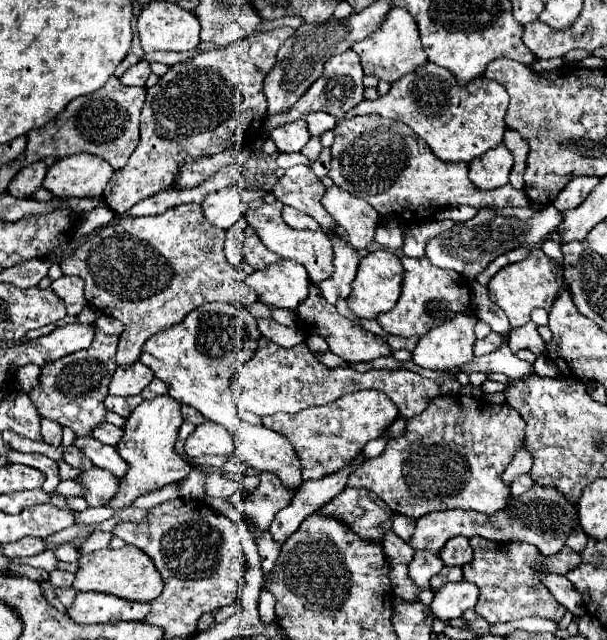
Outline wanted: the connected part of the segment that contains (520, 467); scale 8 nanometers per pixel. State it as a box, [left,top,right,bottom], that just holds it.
[502,441,532,483]

